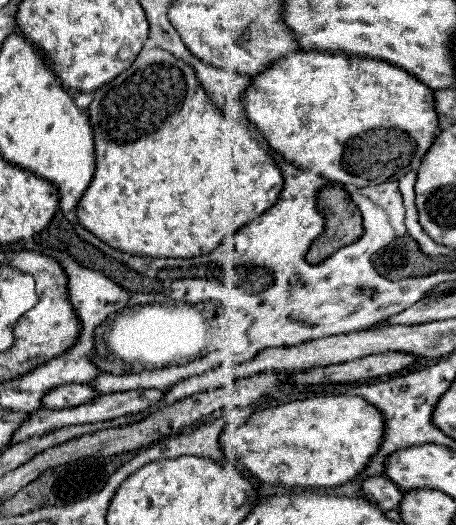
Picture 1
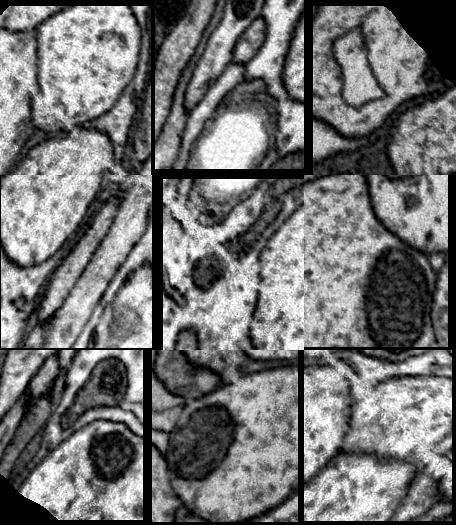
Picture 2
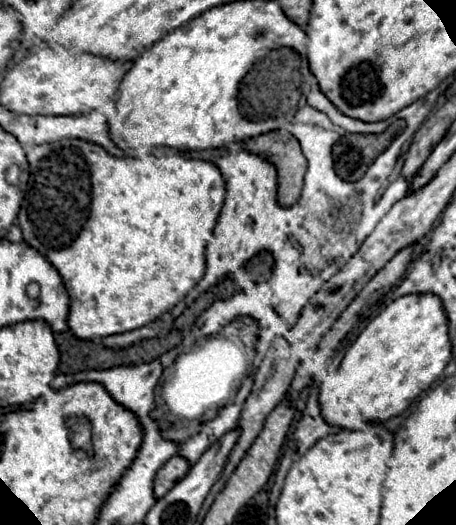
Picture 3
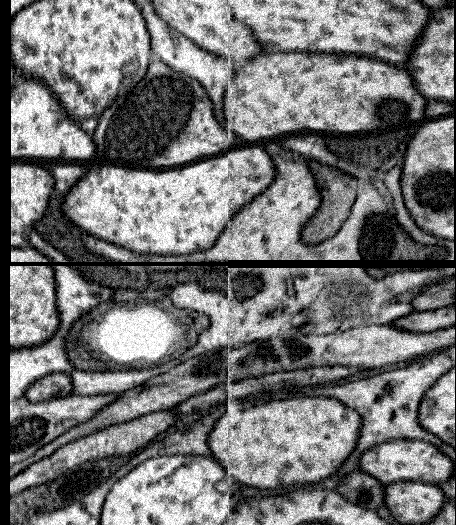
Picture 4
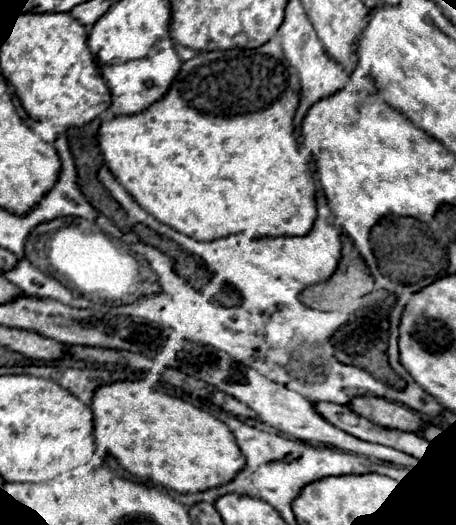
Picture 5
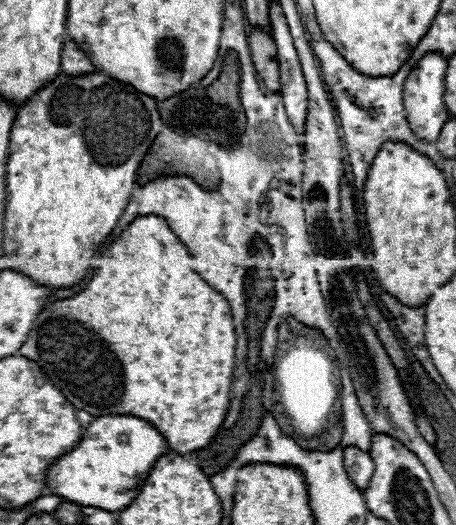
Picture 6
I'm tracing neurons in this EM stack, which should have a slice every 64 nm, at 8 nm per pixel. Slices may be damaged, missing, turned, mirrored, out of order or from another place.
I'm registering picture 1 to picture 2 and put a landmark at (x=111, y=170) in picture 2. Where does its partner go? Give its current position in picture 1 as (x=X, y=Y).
(x=234, y=414)

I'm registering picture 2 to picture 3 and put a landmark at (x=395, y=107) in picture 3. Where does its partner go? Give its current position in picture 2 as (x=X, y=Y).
(x=76, y=435)

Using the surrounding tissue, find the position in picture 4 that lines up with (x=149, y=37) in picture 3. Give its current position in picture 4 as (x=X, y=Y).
(x=307, y=45)

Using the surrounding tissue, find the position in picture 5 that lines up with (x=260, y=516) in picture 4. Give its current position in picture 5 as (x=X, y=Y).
(x=112, y=490)

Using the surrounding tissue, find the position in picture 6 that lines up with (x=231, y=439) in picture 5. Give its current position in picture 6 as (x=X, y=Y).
(x=371, y=159)

